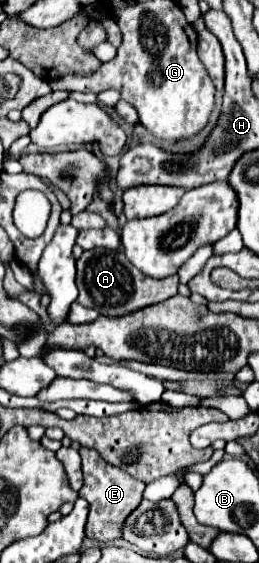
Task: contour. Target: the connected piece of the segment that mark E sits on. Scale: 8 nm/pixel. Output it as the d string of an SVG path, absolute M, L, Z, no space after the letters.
M81 447L79 455L83 459L83 475L85 483L79 491L79 495L89 503L89 517L85 525L85 535L97 541L115 541L121 537L121 525L125 517L141 503L141 495L145 485L137 479L133 479L129 473L123 473L121 469L109 465L107 461L101 461L99 453L95 453L89 447Z

